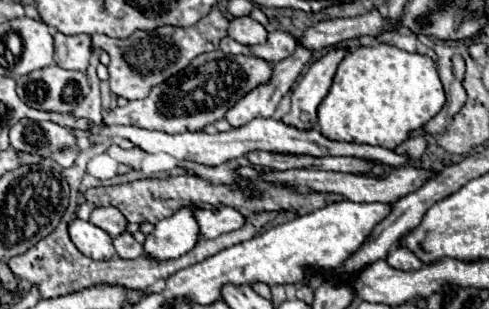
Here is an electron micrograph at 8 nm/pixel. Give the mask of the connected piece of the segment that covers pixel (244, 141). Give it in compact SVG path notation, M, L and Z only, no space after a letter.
M254 118L250 124L232 128L228 132L218 132L218 134L206 134L206 132L166 134L166 132L152 132L152 130L142 130L142 128L134 128L134 126L102 126L102 124L94 126L92 134L102 134L102 136L110 136L110 138L122 136L150 154L166 152L178 160L190 160L190 162L208 164L208 166L218 166L228 160L240 158L250 150L270 150L270 152L284 152L284 154L310 154L310 156L352 156L352 158L388 164L394 168L404 166L408 162L406 154L398 154L398 152L382 148L382 146L334 142L334 140L328 140L326 136L322 136L318 130L298 130L290 124L284 124L282 120L274 120L274 118Z

